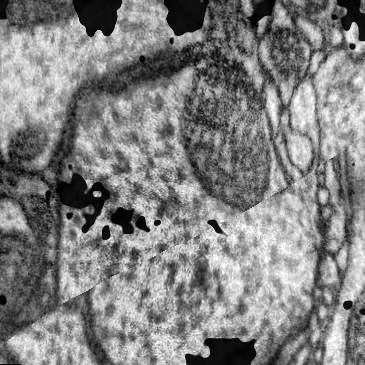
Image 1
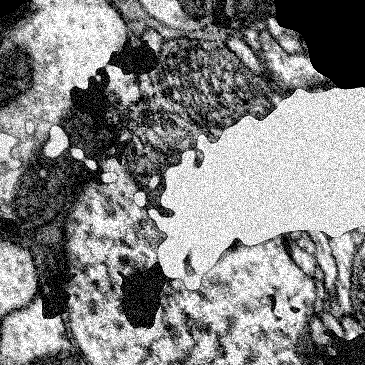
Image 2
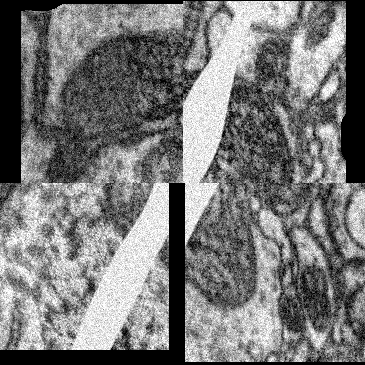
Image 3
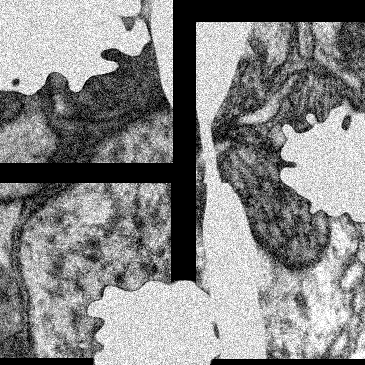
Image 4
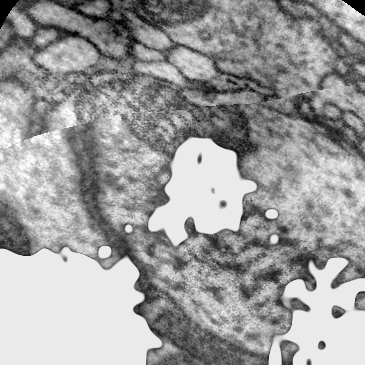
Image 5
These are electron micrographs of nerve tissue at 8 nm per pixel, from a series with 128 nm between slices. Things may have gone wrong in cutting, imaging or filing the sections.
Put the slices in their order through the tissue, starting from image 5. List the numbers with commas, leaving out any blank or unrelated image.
5, 1, 2, 4, 3

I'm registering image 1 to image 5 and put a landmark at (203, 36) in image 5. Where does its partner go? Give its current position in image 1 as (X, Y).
(323, 116)

